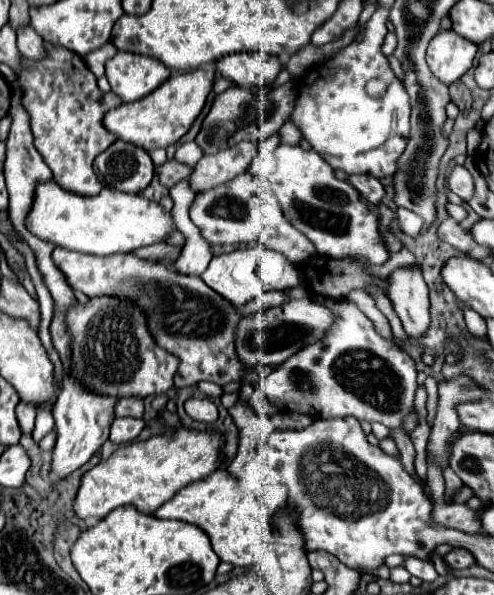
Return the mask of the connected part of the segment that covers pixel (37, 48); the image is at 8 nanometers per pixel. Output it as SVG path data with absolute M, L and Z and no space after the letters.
M31 26L20 28L16 33L18 49L25 57L39 60L46 55L42 37Z

